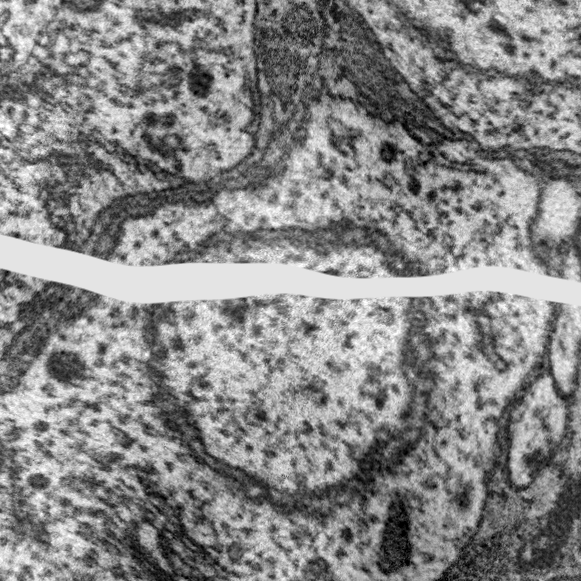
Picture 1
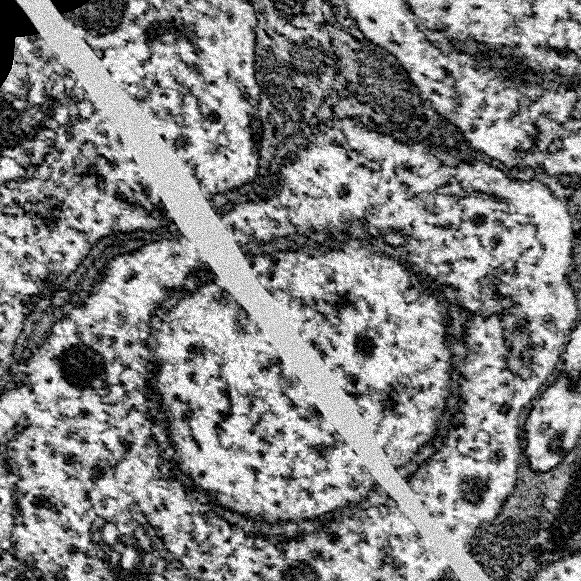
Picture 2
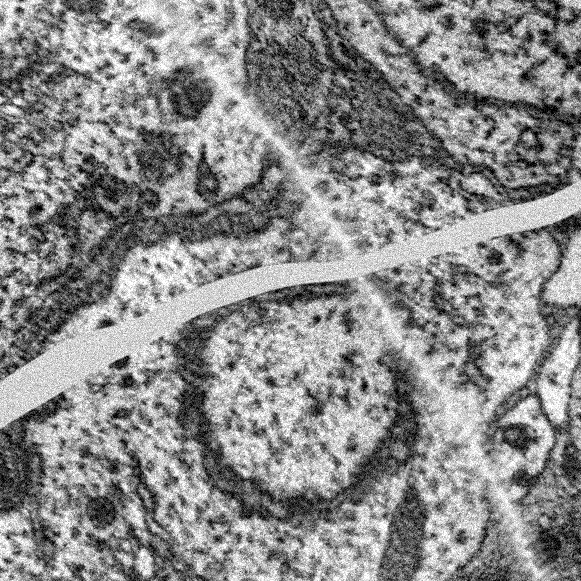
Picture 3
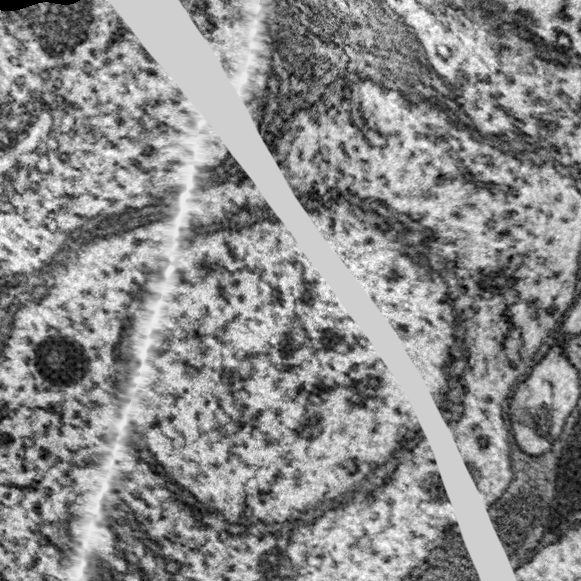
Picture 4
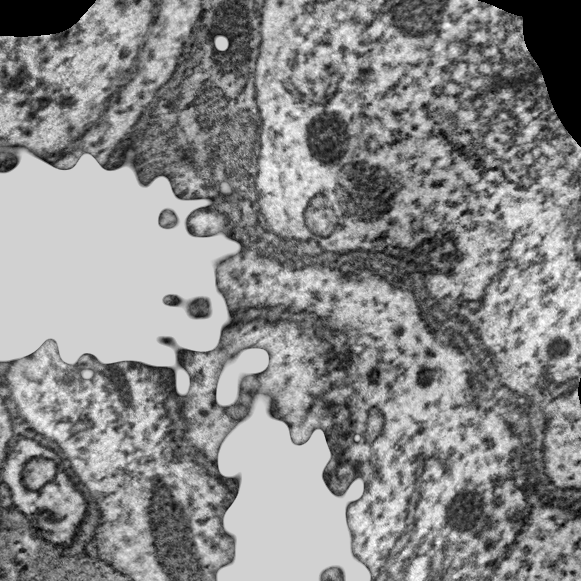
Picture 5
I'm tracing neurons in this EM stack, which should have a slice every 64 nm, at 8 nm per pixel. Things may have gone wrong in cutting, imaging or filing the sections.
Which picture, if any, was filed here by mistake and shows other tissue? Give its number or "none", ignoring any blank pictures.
none

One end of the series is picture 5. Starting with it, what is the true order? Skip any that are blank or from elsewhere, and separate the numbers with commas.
5, 3, 1, 2, 4

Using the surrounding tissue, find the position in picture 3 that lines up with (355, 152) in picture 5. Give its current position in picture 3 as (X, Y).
(161, 111)

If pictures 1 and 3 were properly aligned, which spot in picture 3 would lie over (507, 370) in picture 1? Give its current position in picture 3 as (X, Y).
(496, 389)

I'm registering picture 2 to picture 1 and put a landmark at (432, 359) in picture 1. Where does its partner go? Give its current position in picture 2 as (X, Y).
(447, 371)

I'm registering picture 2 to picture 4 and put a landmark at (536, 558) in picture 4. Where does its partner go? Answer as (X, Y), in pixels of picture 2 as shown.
(539, 569)

